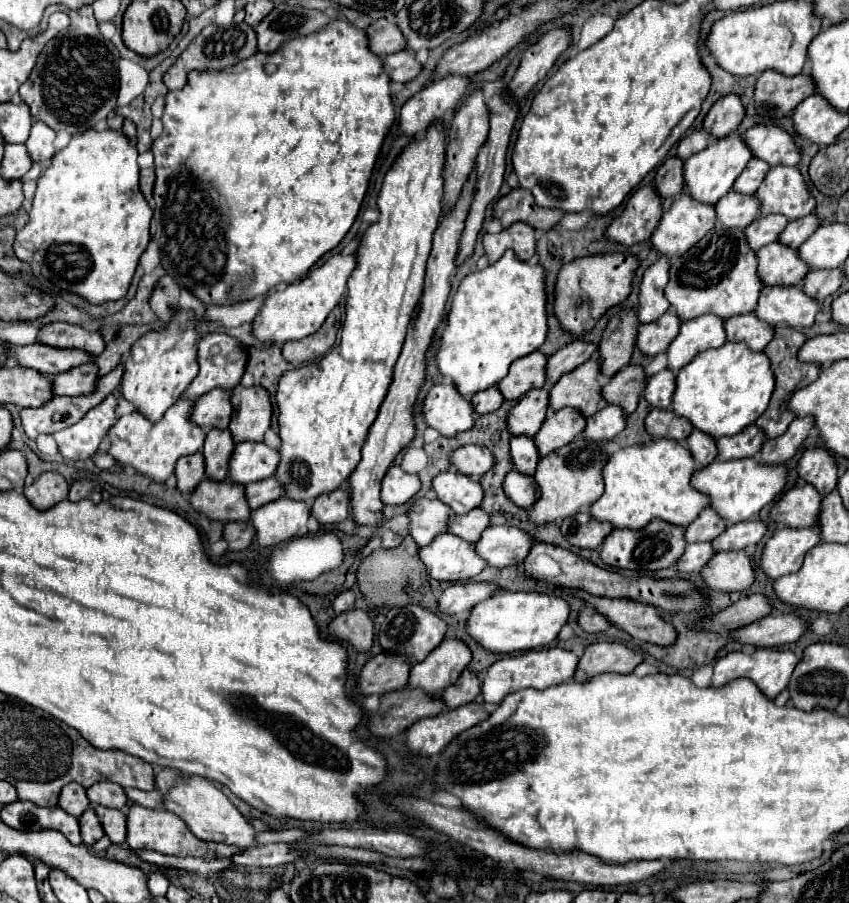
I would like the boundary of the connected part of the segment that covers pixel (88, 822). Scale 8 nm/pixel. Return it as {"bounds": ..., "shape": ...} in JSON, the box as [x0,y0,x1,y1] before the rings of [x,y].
{"bounds":[79,807,105,845],"shape":[[[91,807],[83,813],[83,817],[79,821],[81,821],[81,835],[83,835],[85,845],[93,845],[95,841],[99,841],[105,835],[105,831],[101,827],[101,821]]]}

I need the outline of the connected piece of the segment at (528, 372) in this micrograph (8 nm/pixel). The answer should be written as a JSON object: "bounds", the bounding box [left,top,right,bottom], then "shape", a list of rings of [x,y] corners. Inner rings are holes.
{"bounds":[497,351,547,399],"shape":[[[533,351],[531,355],[517,359],[511,367],[507,377],[497,385],[503,391],[505,399],[519,399],[523,393],[543,387],[547,377],[547,357],[541,351]]]}

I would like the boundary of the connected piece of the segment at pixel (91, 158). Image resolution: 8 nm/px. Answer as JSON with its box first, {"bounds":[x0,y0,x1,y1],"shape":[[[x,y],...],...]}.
{"bounds":[15,129,153,303],"shape":[[[91,129],[75,135],[65,149],[55,153],[51,165],[39,177],[29,223],[15,239],[15,255],[21,261],[37,263],[41,275],[59,283],[59,289],[77,293],[91,303],[125,297],[139,257],[149,245],[149,225],[153,217],[153,211],[139,189],[137,155],[137,147],[121,131]]]}

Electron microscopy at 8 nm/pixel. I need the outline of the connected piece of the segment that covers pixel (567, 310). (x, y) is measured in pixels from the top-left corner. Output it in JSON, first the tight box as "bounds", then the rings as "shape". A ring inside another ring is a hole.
{"bounds":[555,253,639,337],"shape":[[[629,253],[591,255],[563,265],[555,285],[555,315],[559,317],[563,329],[573,333],[575,337],[591,331],[609,307],[619,305],[629,297],[637,267],[639,259]]]}

